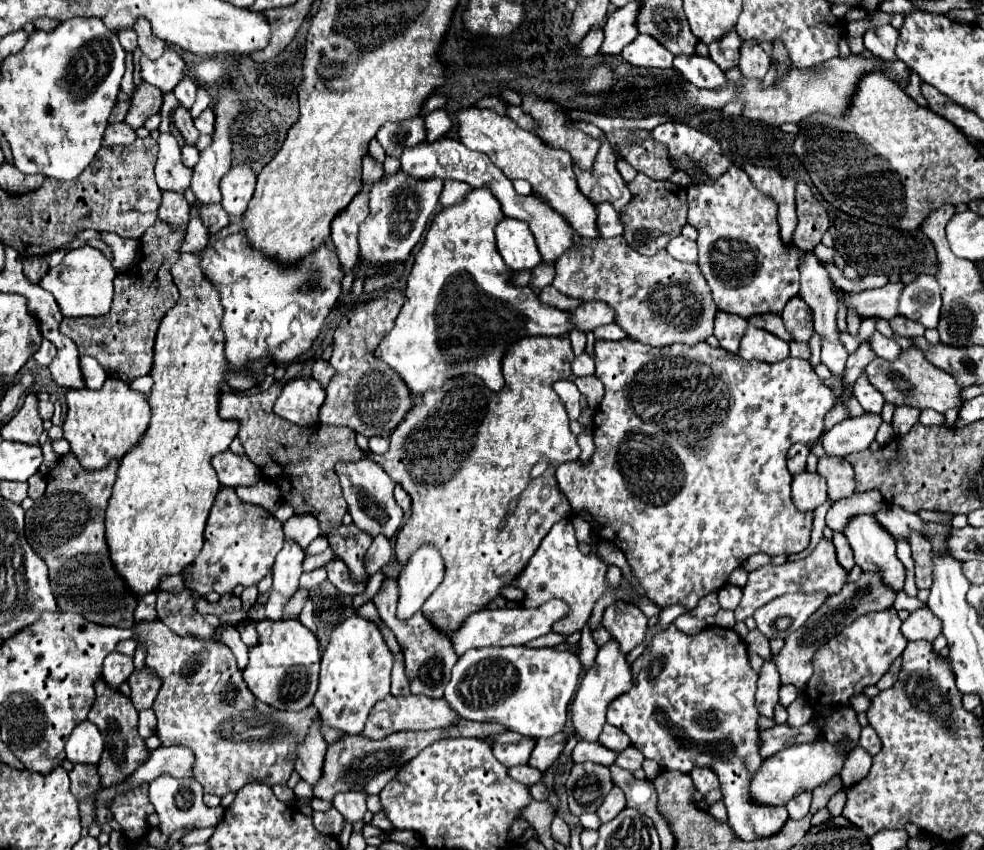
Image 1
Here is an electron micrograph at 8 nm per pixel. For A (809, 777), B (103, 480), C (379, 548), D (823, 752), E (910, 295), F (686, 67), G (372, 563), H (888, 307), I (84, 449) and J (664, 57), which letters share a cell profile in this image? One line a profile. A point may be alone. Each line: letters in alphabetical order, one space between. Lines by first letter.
A D
B
C G
E
F
H
I
J

